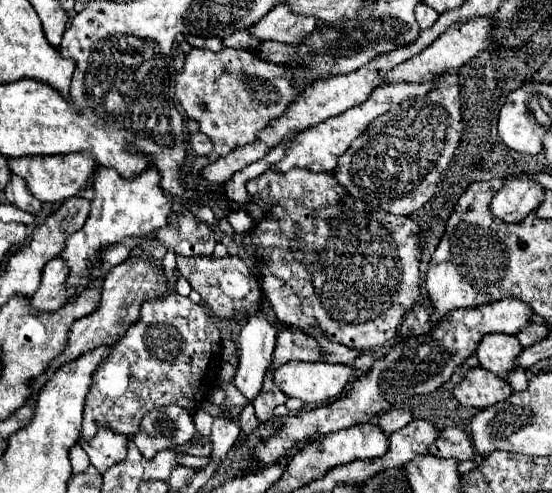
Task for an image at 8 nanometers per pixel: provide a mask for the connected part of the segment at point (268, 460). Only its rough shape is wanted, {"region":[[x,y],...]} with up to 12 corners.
{"region":[[524,301],[456,309],[408,337],[350,395],[286,417],[260,467],[296,441],[436,391],[488,333],[532,321]]}

